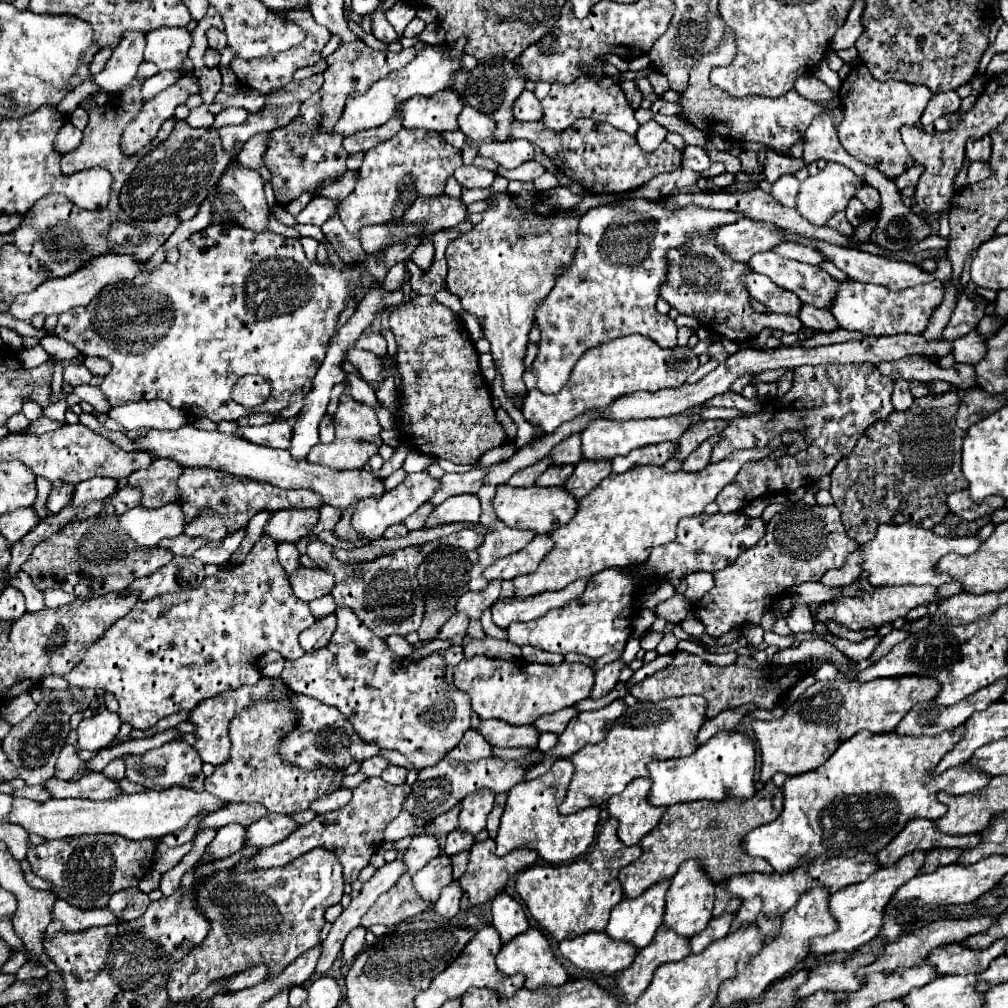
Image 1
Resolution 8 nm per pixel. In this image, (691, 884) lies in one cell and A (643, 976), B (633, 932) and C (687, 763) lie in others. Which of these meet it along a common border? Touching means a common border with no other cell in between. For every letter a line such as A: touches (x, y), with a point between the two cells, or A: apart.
A: touches (674, 930)
B: touches (664, 900)
C: apart

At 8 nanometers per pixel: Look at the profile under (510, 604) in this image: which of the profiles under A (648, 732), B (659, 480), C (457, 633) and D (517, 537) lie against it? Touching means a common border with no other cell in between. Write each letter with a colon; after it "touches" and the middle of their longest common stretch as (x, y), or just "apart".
A: apart
B: touches (550, 590)
C: apart
D: apart

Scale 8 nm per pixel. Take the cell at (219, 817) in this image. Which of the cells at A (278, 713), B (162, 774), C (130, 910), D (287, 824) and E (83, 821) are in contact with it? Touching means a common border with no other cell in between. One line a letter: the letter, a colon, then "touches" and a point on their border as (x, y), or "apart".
A: touches (250, 802)
B: apart
C: apart
D: touches (258, 820)
E: touches (217, 810)

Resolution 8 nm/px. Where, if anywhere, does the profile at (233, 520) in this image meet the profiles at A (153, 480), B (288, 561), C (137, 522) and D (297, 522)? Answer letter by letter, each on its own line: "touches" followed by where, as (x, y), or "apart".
A: touches (176, 484)
B: apart
C: touches (182, 511)
D: touches (295, 509)

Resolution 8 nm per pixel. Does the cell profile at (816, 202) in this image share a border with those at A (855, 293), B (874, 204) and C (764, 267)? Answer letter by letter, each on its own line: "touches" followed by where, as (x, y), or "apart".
A: apart
B: touches (859, 189)
C: apart

